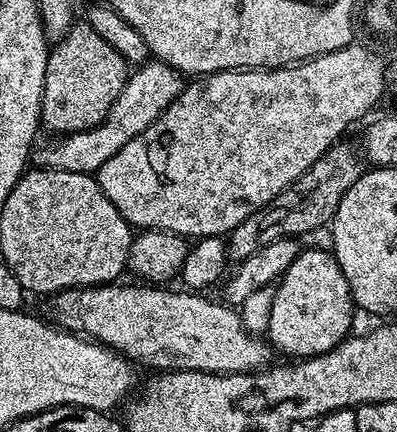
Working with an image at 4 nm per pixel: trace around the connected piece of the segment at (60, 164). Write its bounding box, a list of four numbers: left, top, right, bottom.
[33,59,184,174]

